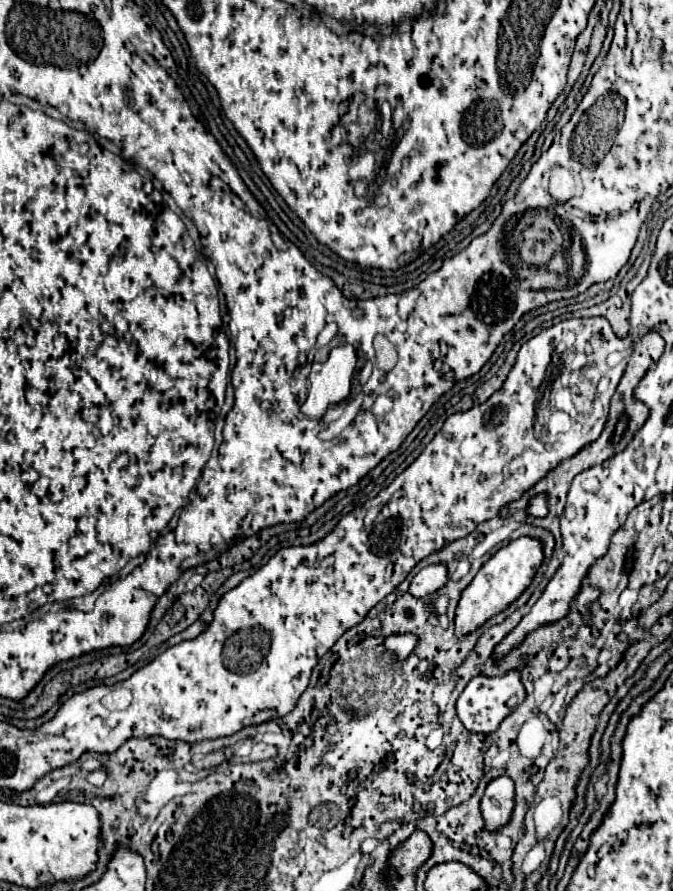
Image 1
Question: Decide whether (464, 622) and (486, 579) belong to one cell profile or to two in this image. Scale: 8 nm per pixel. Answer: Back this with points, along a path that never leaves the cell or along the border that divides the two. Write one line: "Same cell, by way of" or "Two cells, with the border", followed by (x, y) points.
Same cell, by way of (466, 598)

